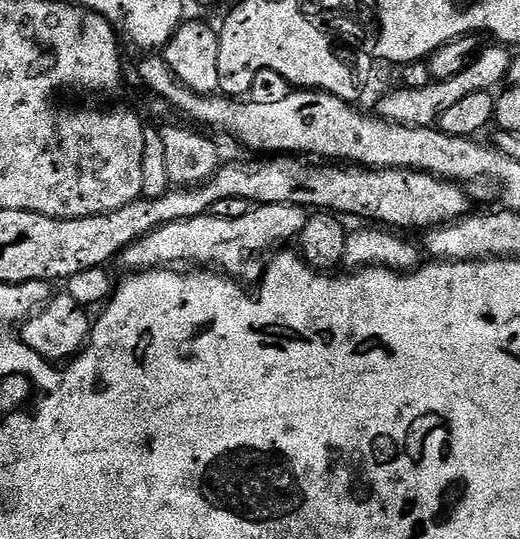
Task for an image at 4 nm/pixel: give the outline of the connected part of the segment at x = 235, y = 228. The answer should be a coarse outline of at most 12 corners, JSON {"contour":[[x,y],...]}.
{"contour":[[307,208],[172,221],[125,247],[130,273],[190,263],[257,285]]}

